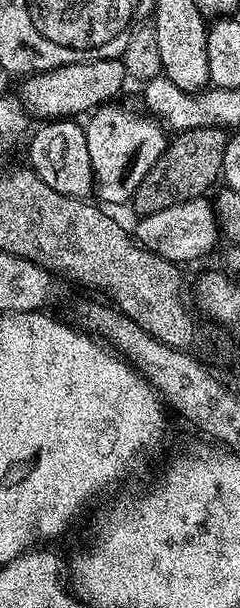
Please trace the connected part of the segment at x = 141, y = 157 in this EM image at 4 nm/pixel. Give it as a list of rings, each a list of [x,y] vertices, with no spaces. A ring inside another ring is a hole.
[[[116,107],[98,110],[92,116],[93,124],[84,128],[87,153],[91,153],[95,195],[102,199],[102,204],[125,203],[128,199],[130,202],[142,190],[144,183],[141,182],[152,173],[157,162],[157,166],[162,162],[167,151],[164,126],[140,123]]]

